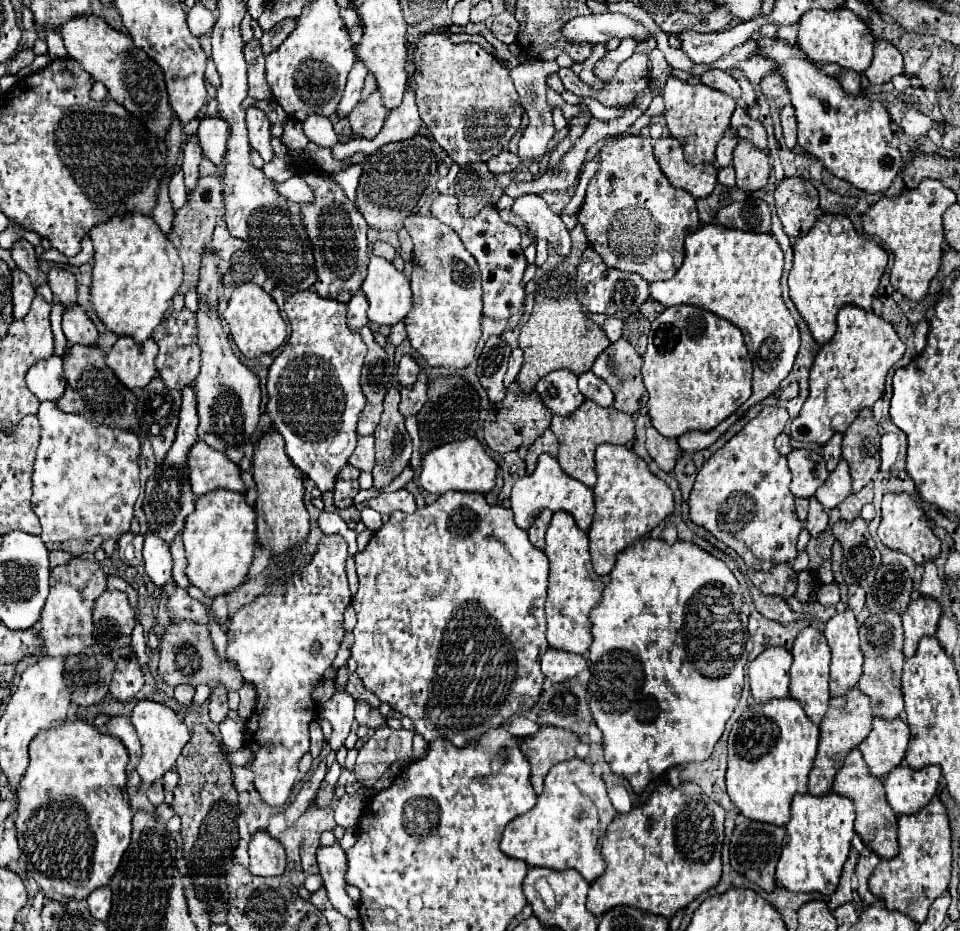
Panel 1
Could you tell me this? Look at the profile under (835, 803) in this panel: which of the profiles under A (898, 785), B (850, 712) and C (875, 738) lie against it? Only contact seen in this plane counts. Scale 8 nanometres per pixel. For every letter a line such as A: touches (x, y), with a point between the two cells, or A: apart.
A: apart
B: touches (817, 795)
C: apart

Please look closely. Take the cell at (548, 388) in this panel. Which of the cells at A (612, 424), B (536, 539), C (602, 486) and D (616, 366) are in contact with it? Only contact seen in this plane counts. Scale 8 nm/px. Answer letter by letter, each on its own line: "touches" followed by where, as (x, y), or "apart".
A: touches (571, 413)
B: apart
C: apart
D: apart

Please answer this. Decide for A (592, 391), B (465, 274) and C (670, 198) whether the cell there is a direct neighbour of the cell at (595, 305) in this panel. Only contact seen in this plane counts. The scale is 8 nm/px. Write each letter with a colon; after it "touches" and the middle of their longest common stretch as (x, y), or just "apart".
A: apart
B: apart
C: touches (617, 268)

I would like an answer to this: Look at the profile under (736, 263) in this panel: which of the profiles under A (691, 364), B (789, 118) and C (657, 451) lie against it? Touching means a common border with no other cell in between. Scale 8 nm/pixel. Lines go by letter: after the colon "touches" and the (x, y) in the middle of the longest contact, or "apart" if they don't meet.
A: touches (745, 346)
B: apart
C: touches (678, 444)

